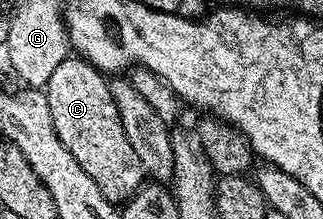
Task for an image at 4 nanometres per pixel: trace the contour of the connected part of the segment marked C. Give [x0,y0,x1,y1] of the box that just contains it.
[46,54,145,202]

